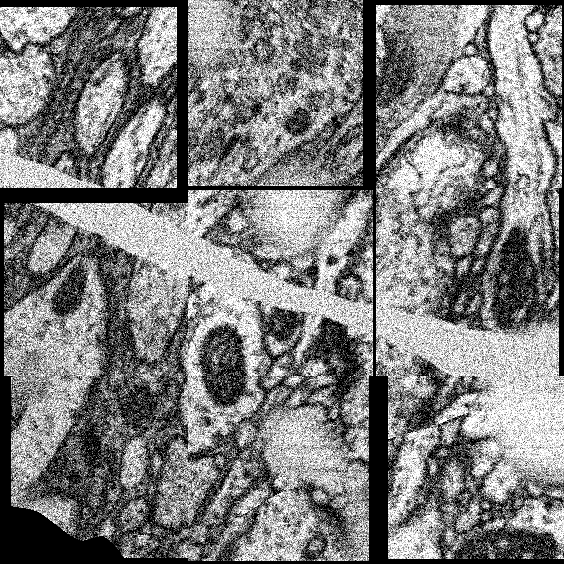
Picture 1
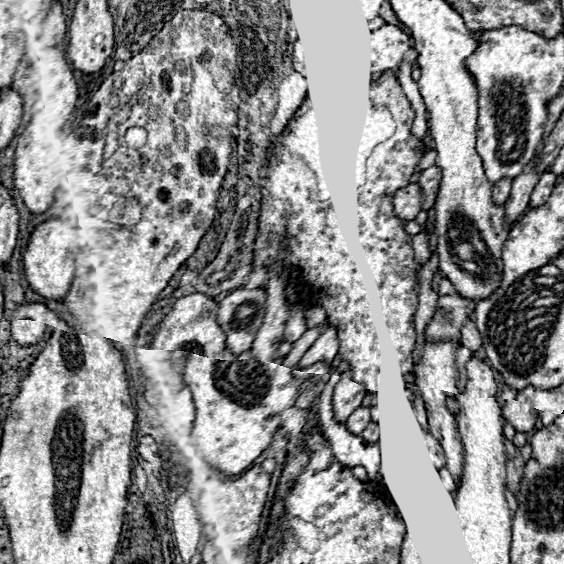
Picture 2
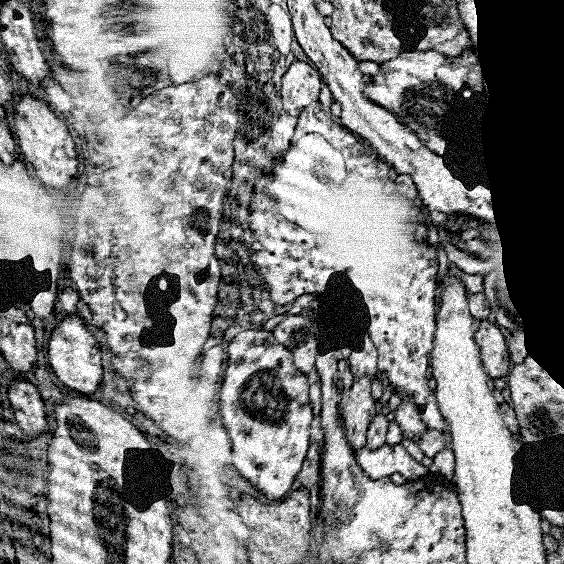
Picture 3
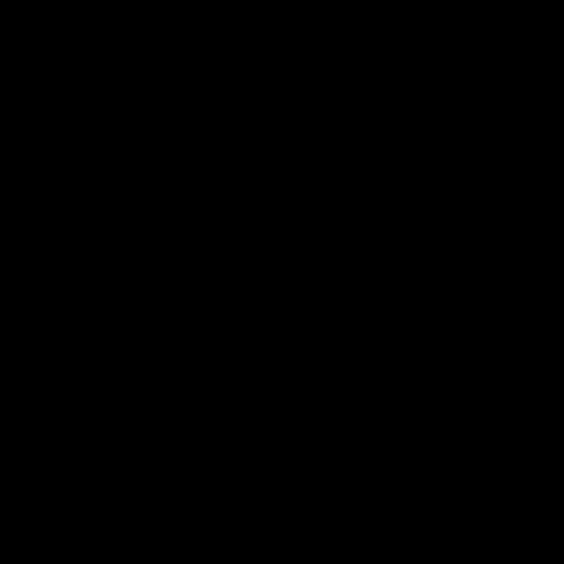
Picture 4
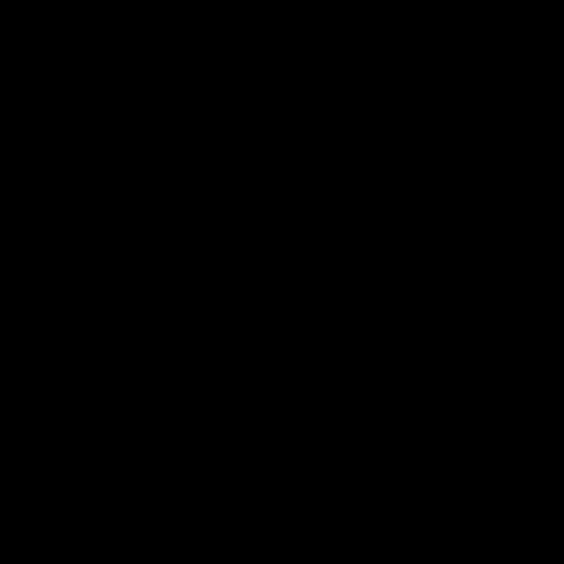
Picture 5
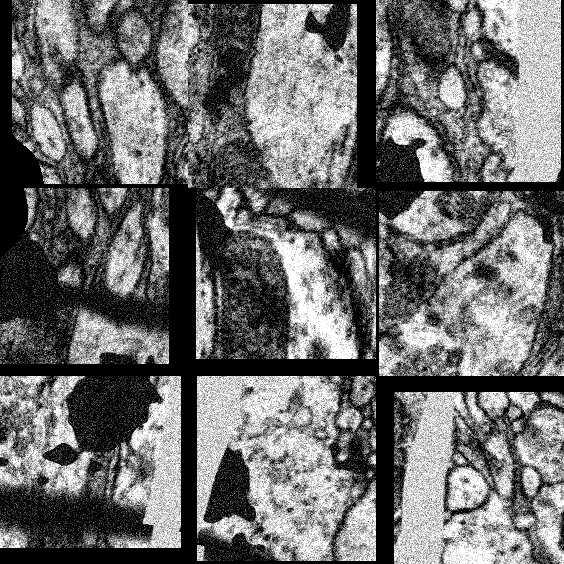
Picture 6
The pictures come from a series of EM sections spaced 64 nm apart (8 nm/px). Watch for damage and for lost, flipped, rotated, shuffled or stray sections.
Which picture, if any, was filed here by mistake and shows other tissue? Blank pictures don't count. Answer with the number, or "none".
none

